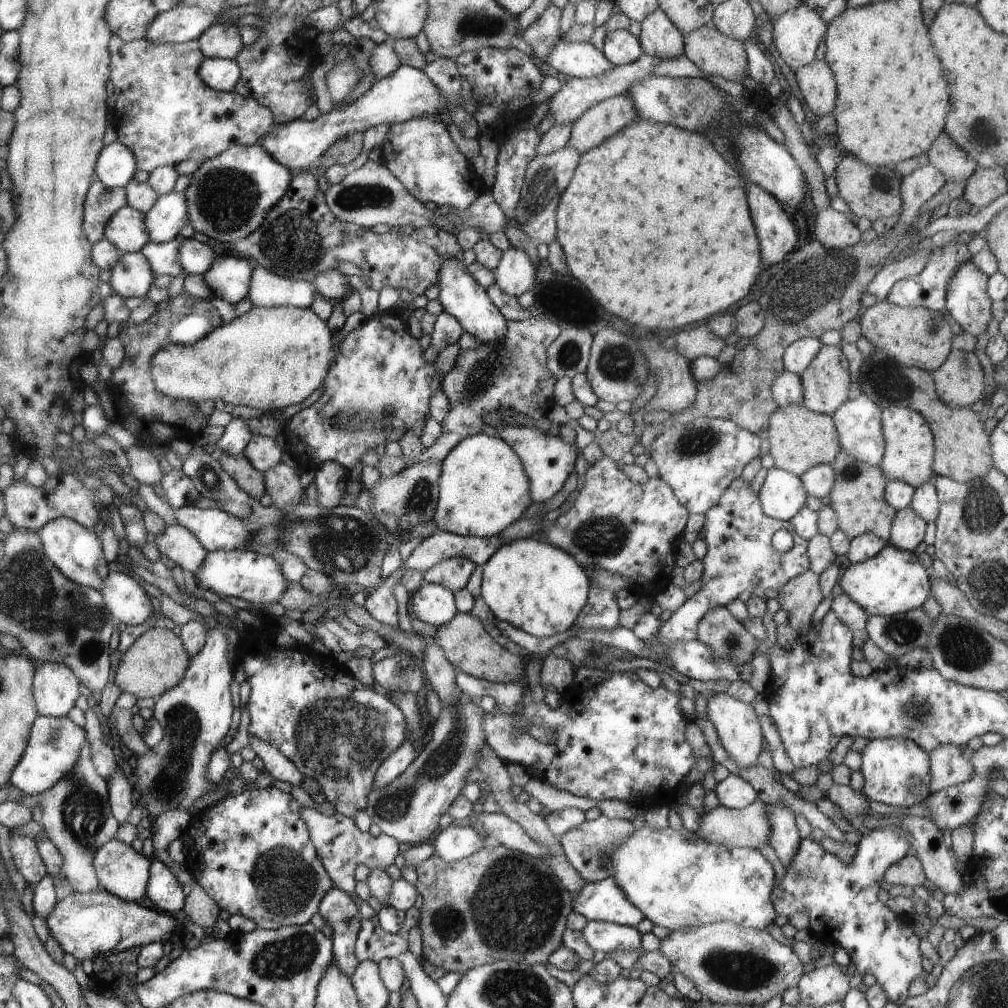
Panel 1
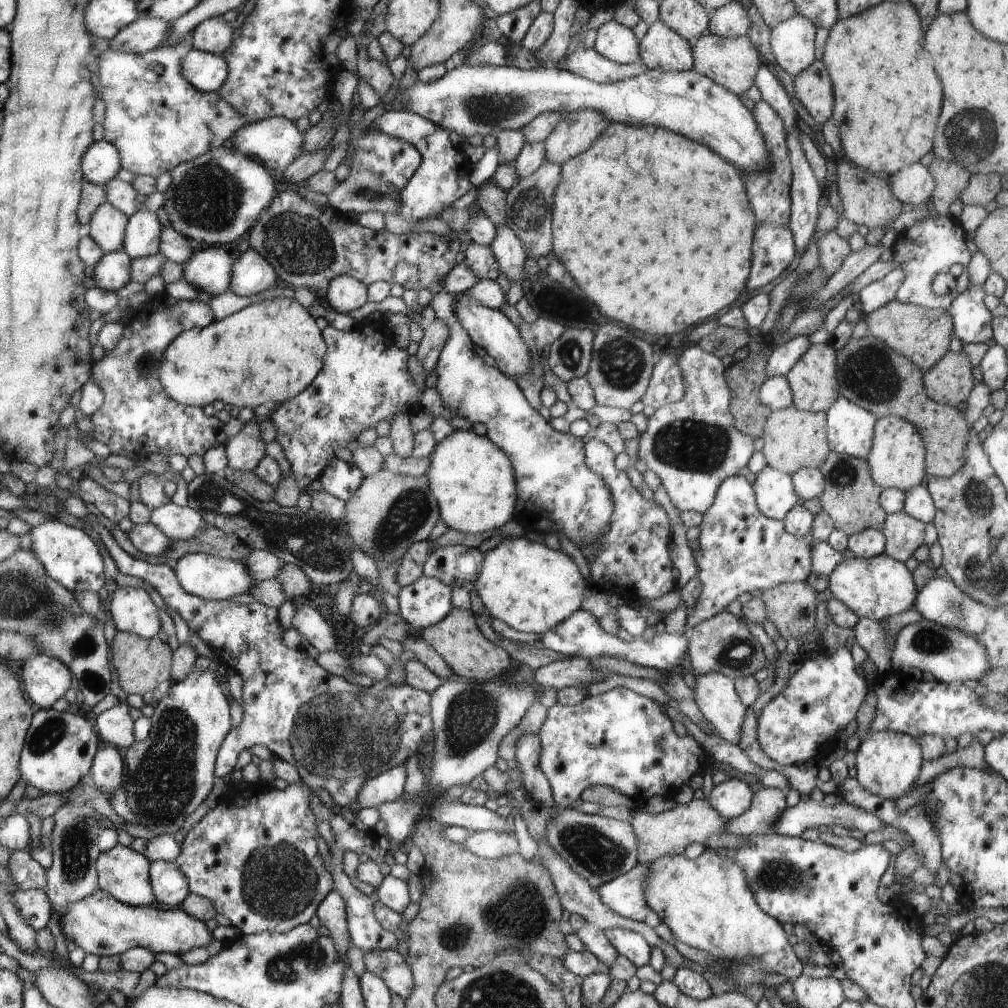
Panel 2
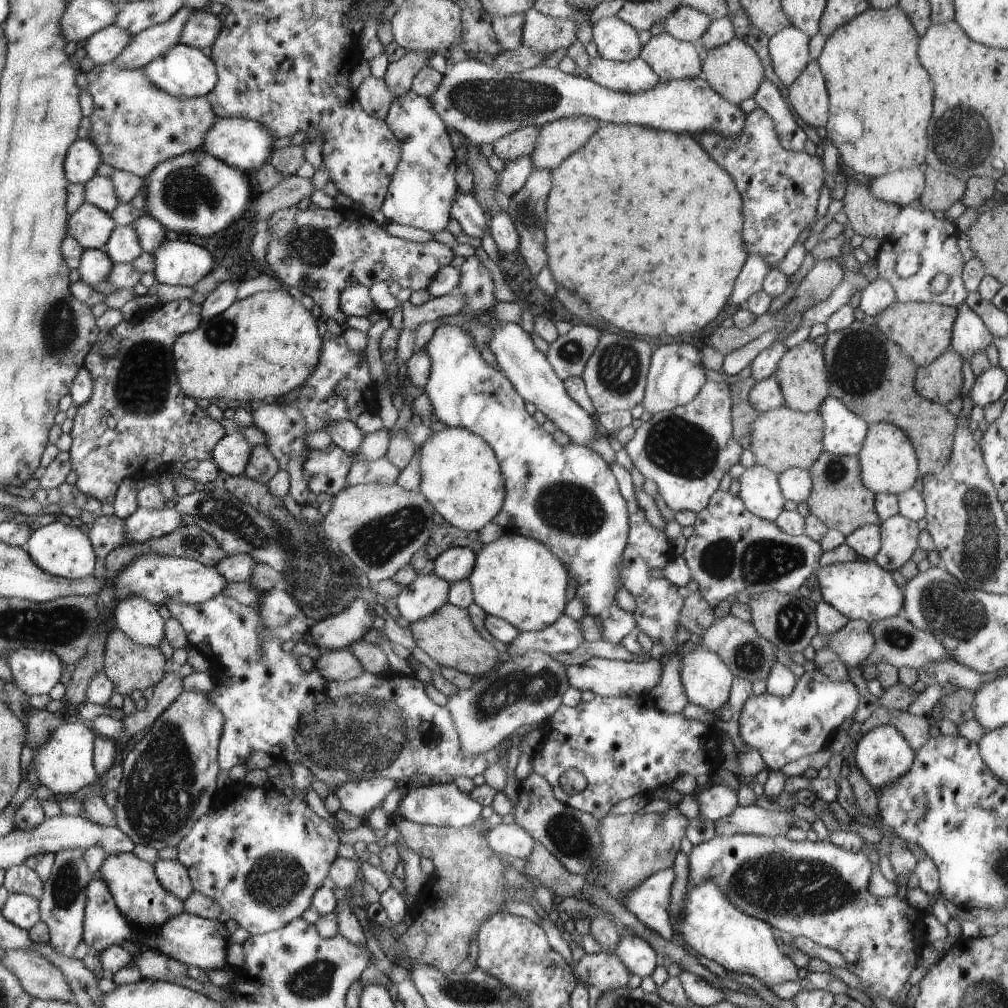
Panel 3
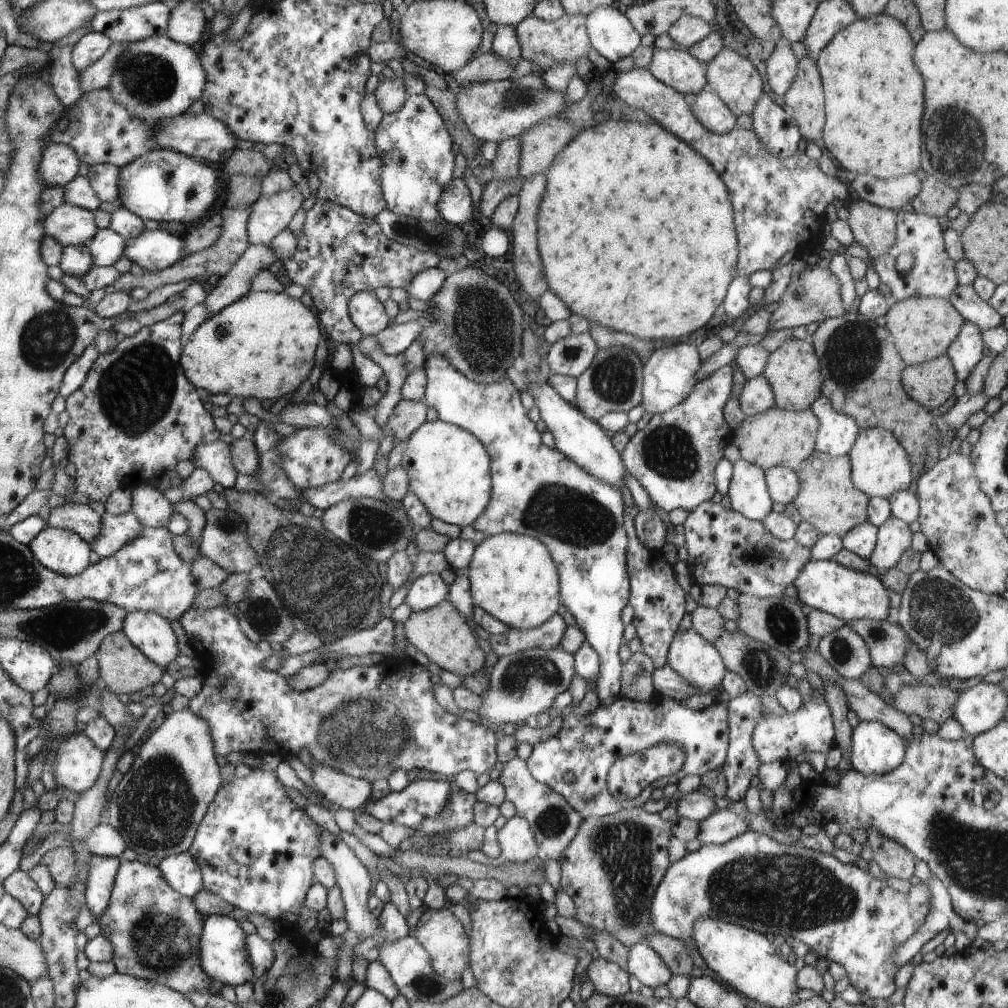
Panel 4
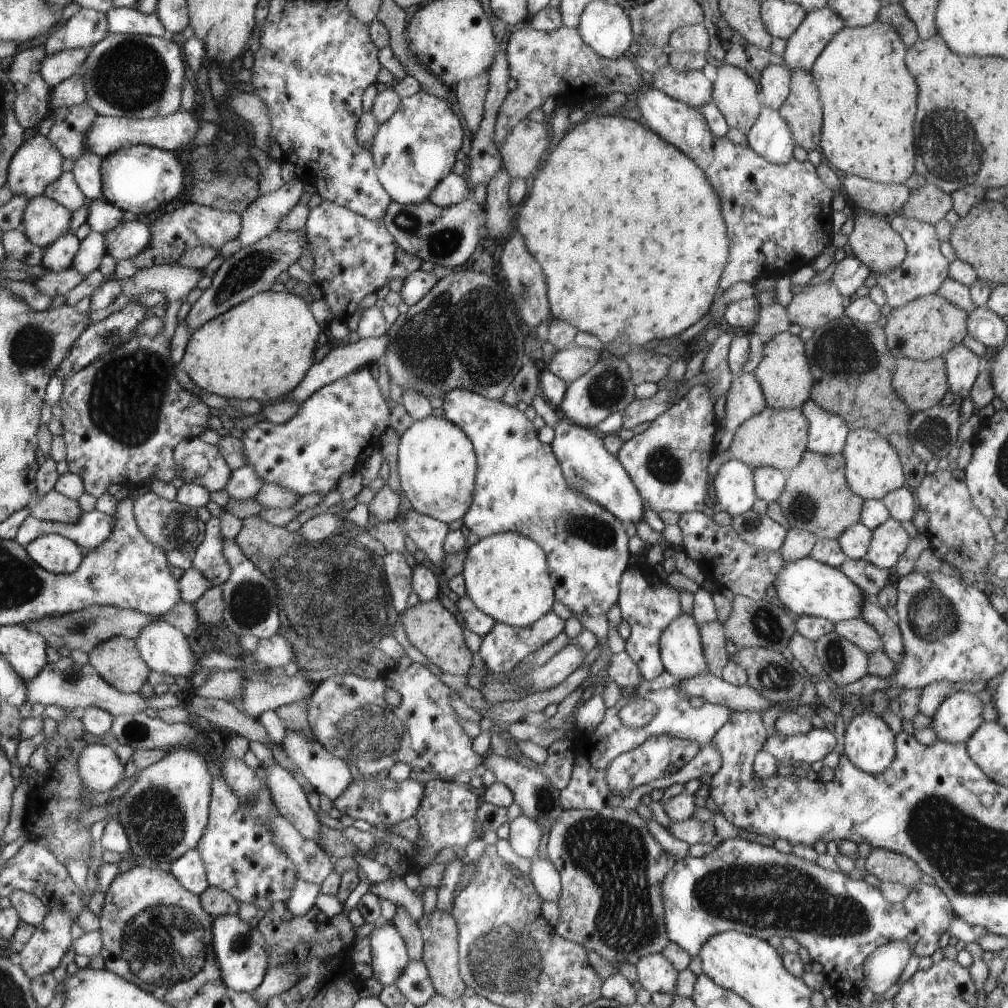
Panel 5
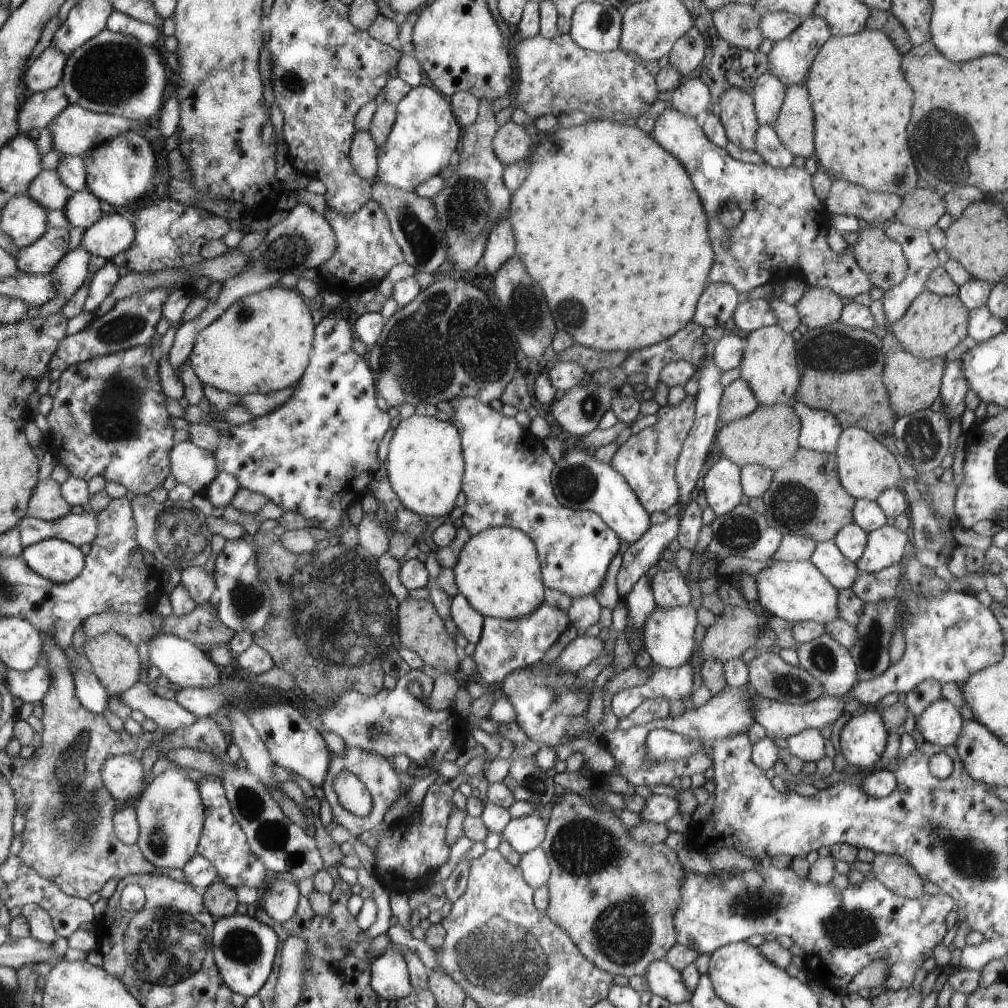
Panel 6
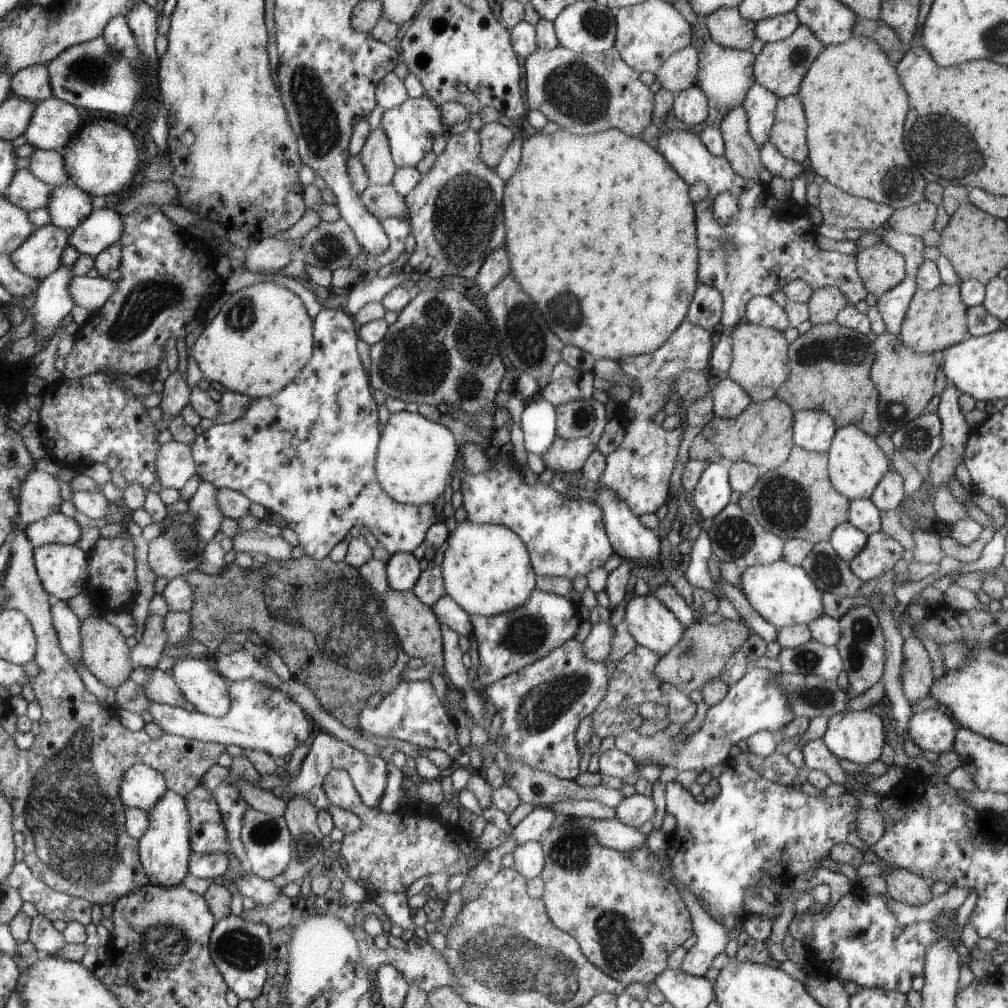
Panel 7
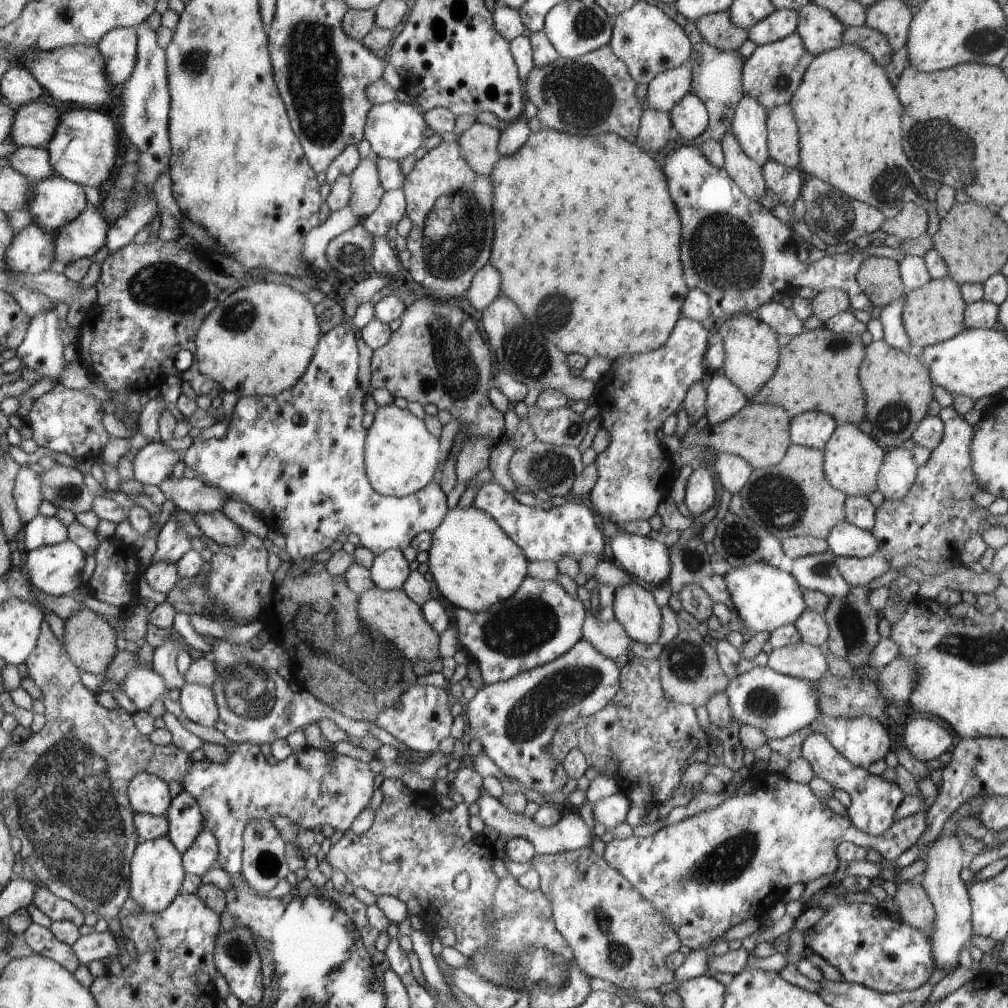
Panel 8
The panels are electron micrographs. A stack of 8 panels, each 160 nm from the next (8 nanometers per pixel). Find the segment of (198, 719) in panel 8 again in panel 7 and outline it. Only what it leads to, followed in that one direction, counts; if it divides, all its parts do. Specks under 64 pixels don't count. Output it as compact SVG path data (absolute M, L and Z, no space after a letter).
M186 656L172 668L173 679L199 713L221 717L229 712L232 699L228 698L228 681L208 664Z

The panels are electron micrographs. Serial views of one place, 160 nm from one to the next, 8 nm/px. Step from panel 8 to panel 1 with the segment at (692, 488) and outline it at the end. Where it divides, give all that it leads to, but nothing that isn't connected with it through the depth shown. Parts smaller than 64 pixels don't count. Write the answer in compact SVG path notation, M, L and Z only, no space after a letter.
M774 466L767 470L767 476L757 495L766 516L789 521L806 505L808 493L798 475Z

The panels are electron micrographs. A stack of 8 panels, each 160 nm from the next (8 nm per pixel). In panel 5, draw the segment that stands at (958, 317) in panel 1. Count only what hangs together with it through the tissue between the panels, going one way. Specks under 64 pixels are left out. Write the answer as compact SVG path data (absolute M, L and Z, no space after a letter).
M963 344L956 345L950 352L943 354L948 388L963 400L968 398L980 374L980 357Z

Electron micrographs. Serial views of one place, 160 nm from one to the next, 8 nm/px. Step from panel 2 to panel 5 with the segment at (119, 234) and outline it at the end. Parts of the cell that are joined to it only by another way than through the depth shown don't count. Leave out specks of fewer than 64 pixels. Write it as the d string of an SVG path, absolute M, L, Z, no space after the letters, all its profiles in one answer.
M43 194L28 199L20 229L32 244L46 248L69 233L72 211Z

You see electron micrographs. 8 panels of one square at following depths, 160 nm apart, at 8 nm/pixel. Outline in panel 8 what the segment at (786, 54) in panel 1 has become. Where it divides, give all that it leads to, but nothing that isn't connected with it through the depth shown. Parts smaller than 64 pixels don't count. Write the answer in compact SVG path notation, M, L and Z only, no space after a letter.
M743 96L736 105L731 132L742 152L761 167L769 159L767 147L768 111L754 98Z

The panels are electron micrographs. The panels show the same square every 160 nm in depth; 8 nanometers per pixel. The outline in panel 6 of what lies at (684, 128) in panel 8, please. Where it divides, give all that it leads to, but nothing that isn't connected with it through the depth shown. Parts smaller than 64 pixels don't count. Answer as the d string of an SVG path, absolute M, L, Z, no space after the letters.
M696 75L683 79L676 90L662 98L670 101L679 113L690 117L711 110L712 106L710 89Z

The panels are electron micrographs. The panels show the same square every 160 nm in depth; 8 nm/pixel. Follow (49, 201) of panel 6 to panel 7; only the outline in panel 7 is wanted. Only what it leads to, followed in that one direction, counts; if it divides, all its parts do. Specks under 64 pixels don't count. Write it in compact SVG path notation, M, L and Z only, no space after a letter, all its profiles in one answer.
M18 169L3 194L22 210L32 212L46 206L53 186L38 180L28 169Z

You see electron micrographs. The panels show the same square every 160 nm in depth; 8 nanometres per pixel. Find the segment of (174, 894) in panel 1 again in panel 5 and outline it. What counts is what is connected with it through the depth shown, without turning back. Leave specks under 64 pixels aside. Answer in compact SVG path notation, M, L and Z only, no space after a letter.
M197 848L172 861L165 869L194 894L200 896L209 887L207 870Z

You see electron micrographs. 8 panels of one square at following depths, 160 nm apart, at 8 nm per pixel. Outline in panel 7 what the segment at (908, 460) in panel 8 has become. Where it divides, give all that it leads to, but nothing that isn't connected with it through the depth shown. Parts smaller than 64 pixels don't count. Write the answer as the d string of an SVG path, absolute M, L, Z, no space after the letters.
M890 468L877 482L871 496L874 506L881 511L895 510L900 506L904 498L904 479L895 468Z

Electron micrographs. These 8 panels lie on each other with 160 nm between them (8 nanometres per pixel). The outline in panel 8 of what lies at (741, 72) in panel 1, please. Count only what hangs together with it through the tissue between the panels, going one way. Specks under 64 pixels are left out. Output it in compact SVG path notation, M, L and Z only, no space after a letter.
M731 130L721 140L721 145L725 158L724 169L728 176L748 198L759 202L766 195L767 189L763 167L742 152L742 147Z

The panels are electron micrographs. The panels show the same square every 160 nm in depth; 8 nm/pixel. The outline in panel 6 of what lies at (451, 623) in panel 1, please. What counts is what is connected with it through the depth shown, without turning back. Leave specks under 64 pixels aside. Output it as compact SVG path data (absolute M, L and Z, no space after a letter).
M410 596L399 601L398 626L401 631L402 646L417 653L424 664L431 664L438 673L454 674L458 670L456 654L454 654L454 639L446 632L444 621L438 616L432 602L415 599Z

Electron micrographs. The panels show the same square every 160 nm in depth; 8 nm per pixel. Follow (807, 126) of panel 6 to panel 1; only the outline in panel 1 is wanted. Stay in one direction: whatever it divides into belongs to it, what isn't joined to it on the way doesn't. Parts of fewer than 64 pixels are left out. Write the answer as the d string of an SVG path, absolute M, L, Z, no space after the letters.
M815 58L795 74L806 106L819 118L832 114L837 99L837 84L826 61Z

